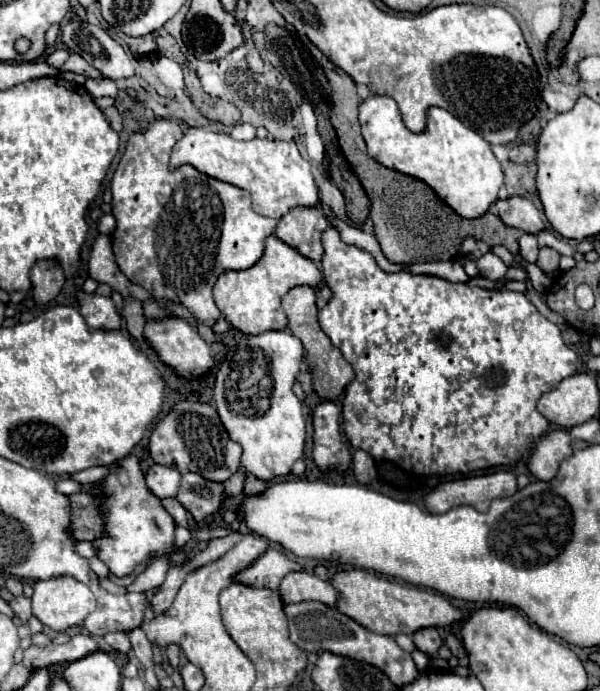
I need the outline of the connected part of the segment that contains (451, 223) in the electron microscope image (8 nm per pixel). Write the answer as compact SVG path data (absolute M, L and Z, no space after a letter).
M336 71L328 73L328 81L332 87L330 123L336 129L344 157L348 159L356 177L366 189L366 195L370 199L370 217L374 221L374 233L388 261L400 265L424 263L424 261L450 261L458 255L460 245L466 237L484 241L490 247L504 245L512 255L518 253L518 239L522 235L520 229L512 229L504 225L500 217L492 213L486 213L478 219L464 219L454 209L450 209L424 181L398 173L374 161L368 155L366 143L360 133L360 123L358 123L360 97L356 95L356 83L348 75Z

